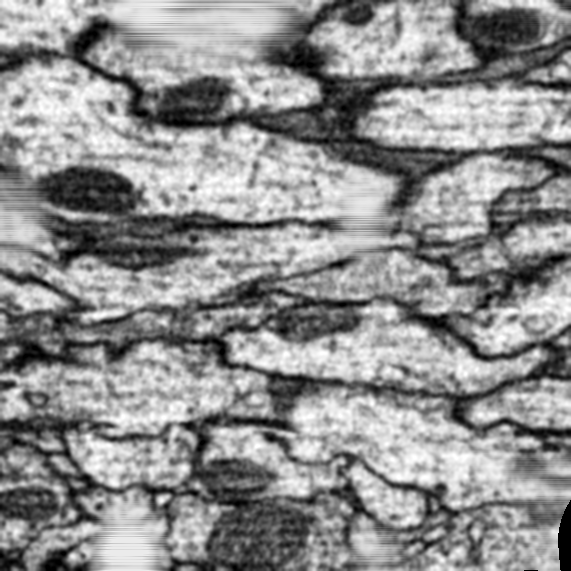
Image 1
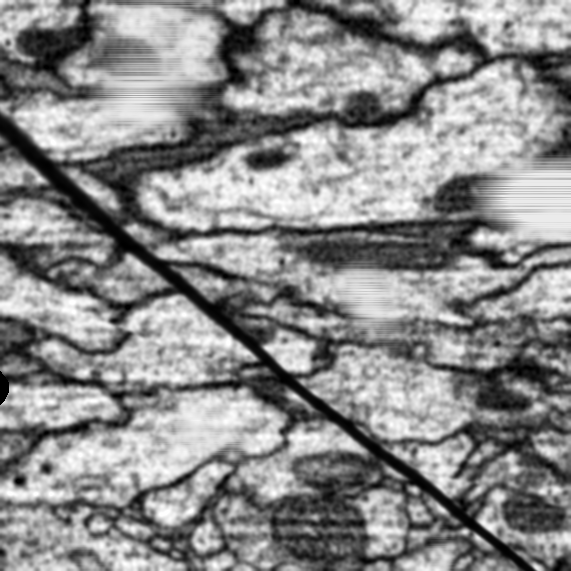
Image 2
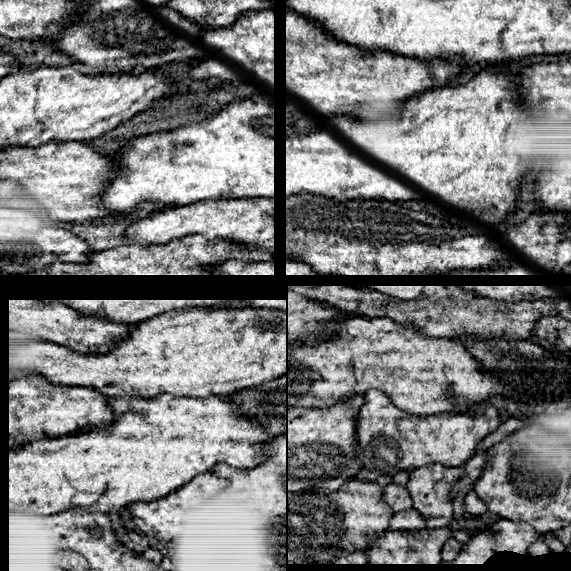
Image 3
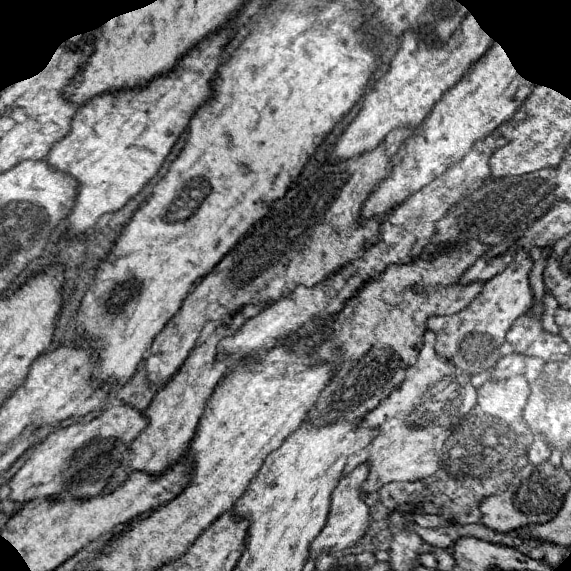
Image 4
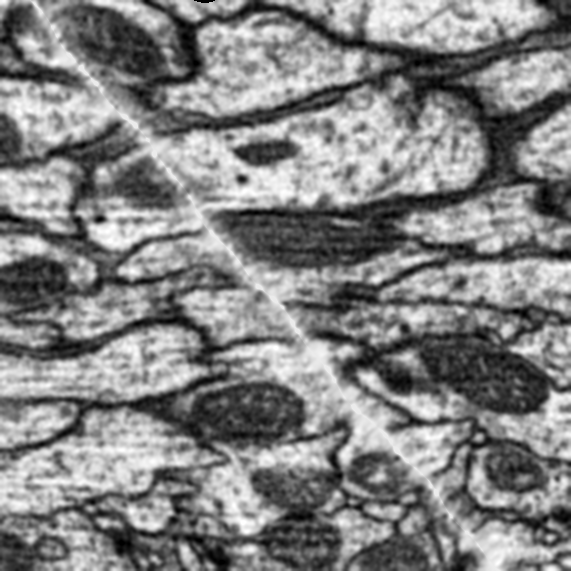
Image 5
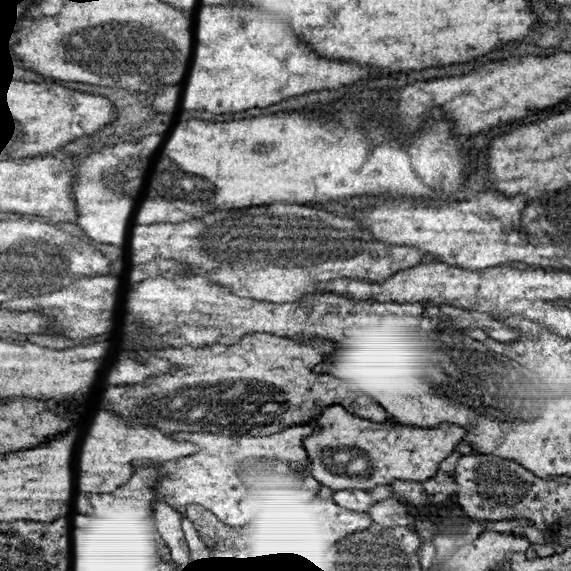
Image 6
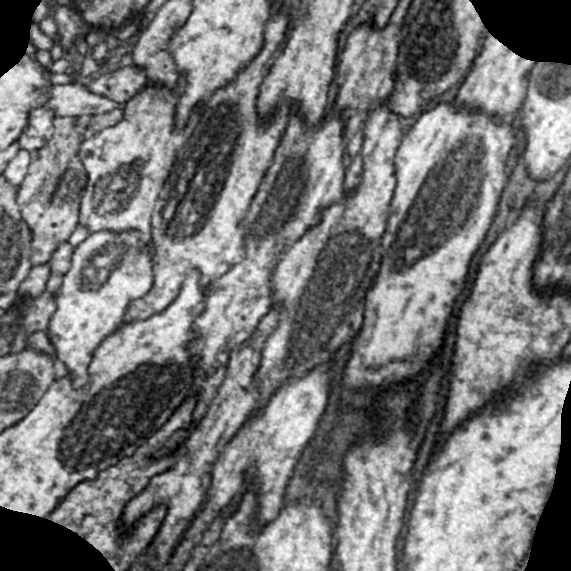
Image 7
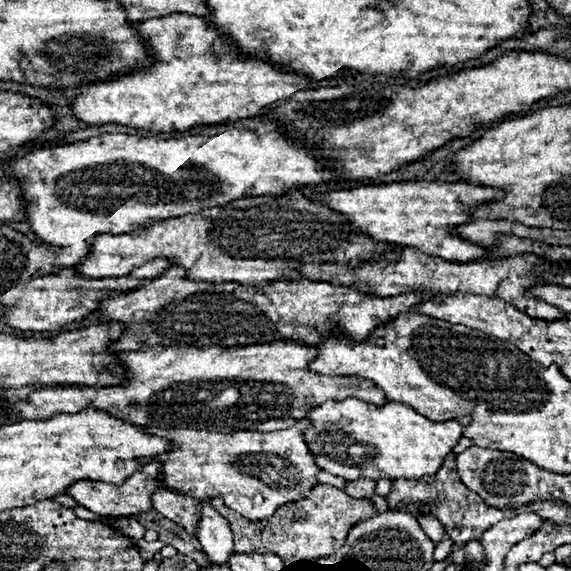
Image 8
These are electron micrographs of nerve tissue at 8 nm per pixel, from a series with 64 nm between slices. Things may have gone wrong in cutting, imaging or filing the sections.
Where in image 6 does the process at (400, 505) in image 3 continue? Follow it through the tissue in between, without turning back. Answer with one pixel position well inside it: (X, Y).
(359, 501)

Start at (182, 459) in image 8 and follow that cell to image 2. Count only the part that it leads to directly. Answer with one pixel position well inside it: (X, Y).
(323, 456)

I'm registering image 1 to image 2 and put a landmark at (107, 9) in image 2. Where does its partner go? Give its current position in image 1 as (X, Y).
(455, 1)

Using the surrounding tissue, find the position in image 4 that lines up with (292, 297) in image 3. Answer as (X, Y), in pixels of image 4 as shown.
(314, 312)

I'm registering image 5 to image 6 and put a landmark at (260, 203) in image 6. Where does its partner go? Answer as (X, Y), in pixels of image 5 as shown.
(262, 204)

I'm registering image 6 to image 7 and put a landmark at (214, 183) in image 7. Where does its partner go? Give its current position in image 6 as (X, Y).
(212, 391)

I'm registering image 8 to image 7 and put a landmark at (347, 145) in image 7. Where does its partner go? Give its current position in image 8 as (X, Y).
(142, 282)

